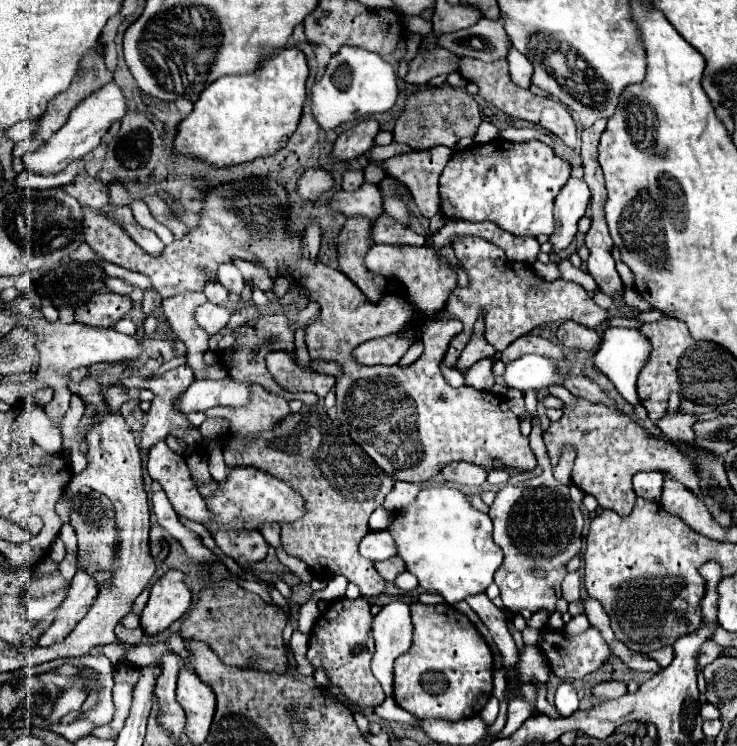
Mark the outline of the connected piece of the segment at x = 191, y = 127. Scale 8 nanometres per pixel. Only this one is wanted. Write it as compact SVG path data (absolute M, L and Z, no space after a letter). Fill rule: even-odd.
M285 46L265 56L251 74L221 76L201 92L193 112L179 124L175 150L193 154L215 166L241 164L277 152L299 124L307 98L307 76L307 58L297 46Z

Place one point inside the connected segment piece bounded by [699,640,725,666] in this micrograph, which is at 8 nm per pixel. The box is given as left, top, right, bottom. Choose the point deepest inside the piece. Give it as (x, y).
(710, 651)

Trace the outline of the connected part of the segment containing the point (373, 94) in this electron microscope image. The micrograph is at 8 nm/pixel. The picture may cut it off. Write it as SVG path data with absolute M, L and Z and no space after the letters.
M343 46L331 56L325 76L313 86L313 114L323 130L333 130L359 116L391 110L397 94L397 72L389 62L365 48Z

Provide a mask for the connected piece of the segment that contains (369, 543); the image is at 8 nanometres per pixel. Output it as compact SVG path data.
M383 530L383 532L369 532L359 544L359 552L361 556L377 562L377 560L393 558L397 554L397 548L391 534Z

